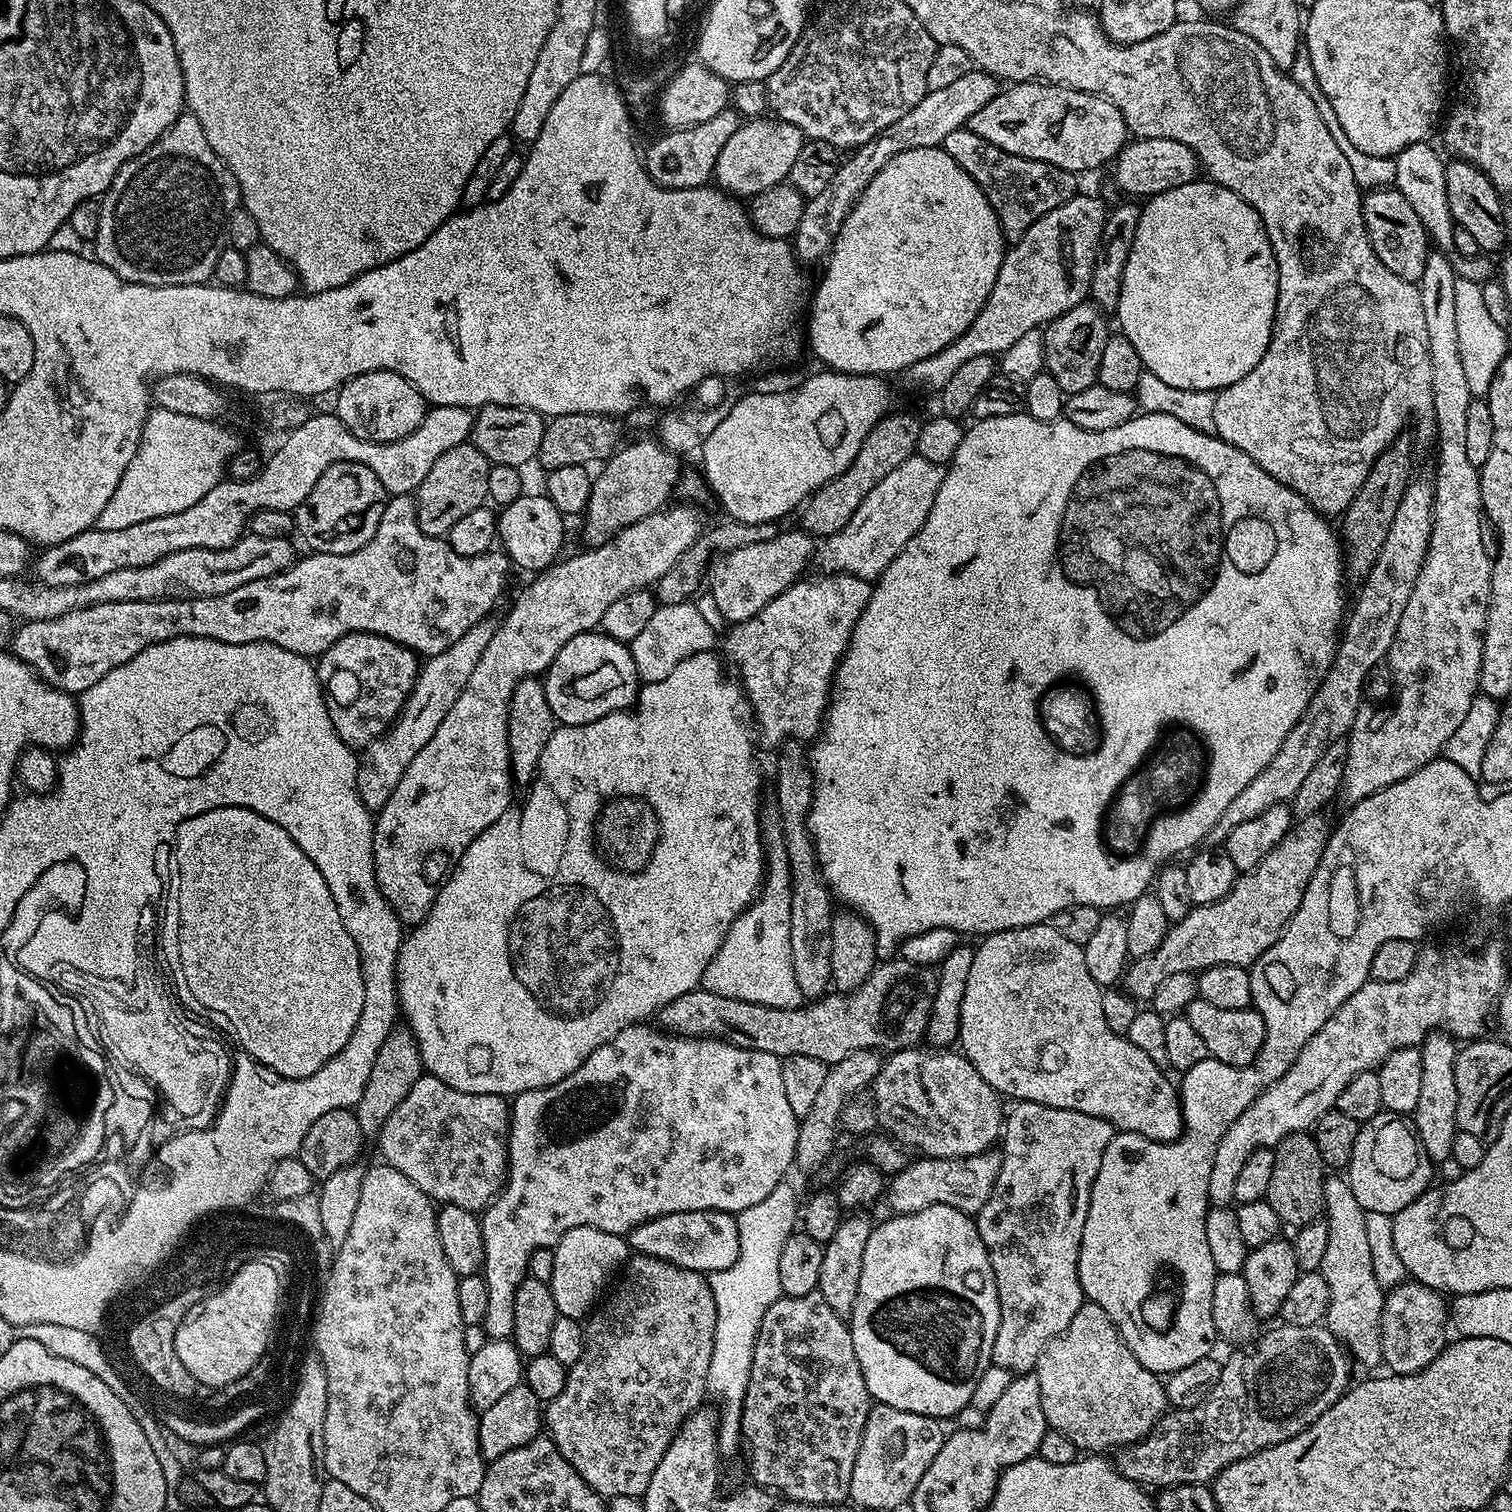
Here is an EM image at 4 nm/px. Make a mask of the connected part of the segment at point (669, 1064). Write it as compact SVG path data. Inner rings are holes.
M648 1022L631 1024L626 1030L614 1034L610 1042L598 1046L594 1054L587 1056L582 1066L574 1070L574 1074L566 1074L562 1082L519 1092L511 1101L508 1118L508 1178L496 1199L480 1216L484 1243L482 1275L487 1291L486 1318L482 1325L485 1337L494 1340L506 1340L511 1337L514 1330L514 1294L528 1275L530 1254L534 1254L536 1248L555 1248L566 1233L578 1226L594 1226L610 1234L624 1236L638 1225L645 1224L647 1220L675 1212L714 1210L735 1214L746 1210L746 1206L762 1202L762 1198L766 1198L766 1194L770 1194L770 1190L774 1190L774 1186L778 1186L778 1182L782 1182L789 1175L788 1167L791 1169L796 1159L800 1122L794 1110L790 1110L790 1102L786 1098L780 1069L781 1057L766 1054L762 1050L739 1048L737 1044L729 1044L719 1038L677 1036L656 1026L651 1028L650 1025Z

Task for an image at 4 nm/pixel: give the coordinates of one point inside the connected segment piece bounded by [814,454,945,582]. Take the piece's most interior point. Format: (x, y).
(897, 508)

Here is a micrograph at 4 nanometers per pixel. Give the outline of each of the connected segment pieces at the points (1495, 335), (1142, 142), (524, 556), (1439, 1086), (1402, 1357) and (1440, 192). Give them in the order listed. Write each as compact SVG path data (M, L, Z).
M1461 280L1454 282L1454 311L1456 313L1456 325L1458 326L1458 351L1462 354L1462 367L1466 373L1466 383L1470 385L1473 397L1487 397L1490 386L1494 382L1494 374L1498 366L1502 366L1504 357L1509 355L1508 336L1505 325L1494 322L1490 313L1486 311L1486 305L1482 299L1482 287L1474 280Z
M1145 136L1133 139L1116 155L1111 168L1117 186L1128 195L1125 196L1128 198L1151 198L1166 190L1174 190L1174 186L1186 186L1198 176L1198 161L1194 150L1190 150L1190 146L1182 146L1182 142L1174 138Z
M525 494L516 501L503 505L499 509L496 521L498 544L505 557L512 560L520 568L536 568L545 570L551 568L560 555L560 523L565 516L550 502L547 494L531 496Z
M1437 1030L1424 1039L1423 1044L1419 1045L1419 1050L1422 1054L1422 1086L1414 1113L1416 1136L1433 1162L1440 1160L1448 1162L1452 1158L1452 1147L1458 1131L1456 1127L1458 1086L1454 1086L1454 1062L1458 1044L1447 1032Z
M1405 1282L1385 1295L1380 1323L1380 1355L1391 1375L1409 1376L1438 1358L1450 1340L1450 1308L1445 1297L1424 1284Z
M1425 142L1422 144L1411 144L1410 146L1406 146L1403 150L1401 150L1396 156L1395 156L1395 162L1396 162L1396 182L1394 187L1400 191L1402 194L1402 198L1406 198L1406 202L1410 202L1410 206L1414 206L1414 214L1418 214L1418 218L1420 221L1422 221L1422 226L1426 231L1428 231L1428 239L1431 241L1433 245L1439 251L1445 253L1445 254L1452 254L1455 253L1456 247L1454 246L1454 221L1452 219L1452 215L1450 215L1450 202L1446 202L1446 170L1444 169L1444 165L1446 163L1445 157L1440 157L1438 153L1435 152L1434 149L1431 148L1431 143Z

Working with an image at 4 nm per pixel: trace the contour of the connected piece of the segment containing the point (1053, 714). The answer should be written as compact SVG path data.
M1053 686L1046 690L1036 692L1036 724L1040 724L1040 732L1044 732L1044 740L1060 756L1072 756L1072 760L1088 760L1100 756L1104 752L1104 743L1108 741L1108 728L1104 728L1104 712L1100 712L1100 696L1096 696L1095 690L1083 686L1076 688L1060 688L1064 686Z

